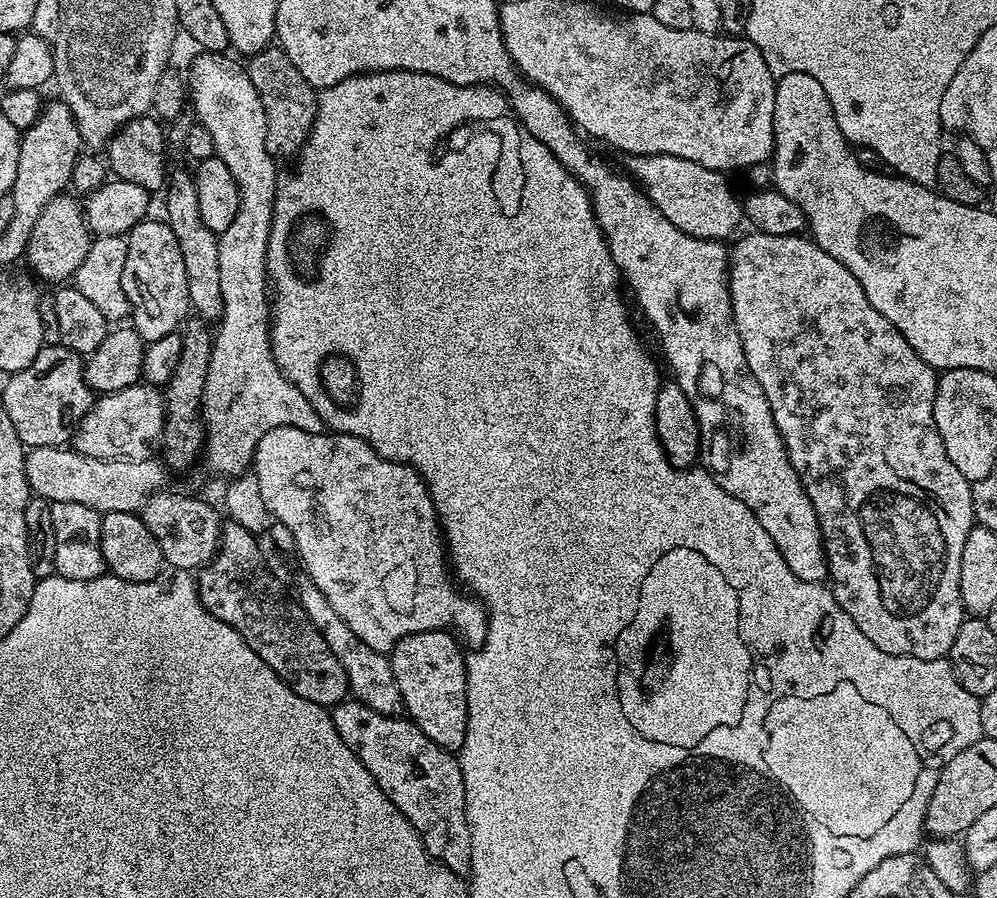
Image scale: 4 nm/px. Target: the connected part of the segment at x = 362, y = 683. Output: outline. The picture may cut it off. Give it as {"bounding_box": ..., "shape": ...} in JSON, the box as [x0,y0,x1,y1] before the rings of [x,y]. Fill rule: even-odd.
{"bounding_box":[298,578,404,716],"shape":[[[307,578],[301,580],[300,596],[298,595],[300,608],[308,616],[308,621],[318,630],[318,634],[322,634],[326,646],[330,646],[330,654],[334,654],[334,658],[342,662],[351,699],[370,706],[370,710],[378,710],[378,714],[404,716],[402,690],[398,690],[398,678],[394,678],[391,659],[385,653],[366,646],[366,642],[362,642],[362,638],[358,638],[358,634],[354,634],[354,630],[350,630],[350,626],[342,622],[338,610],[334,610],[334,606],[326,602],[326,594],[322,594],[322,590],[318,590],[318,586],[314,586],[312,580]]]}

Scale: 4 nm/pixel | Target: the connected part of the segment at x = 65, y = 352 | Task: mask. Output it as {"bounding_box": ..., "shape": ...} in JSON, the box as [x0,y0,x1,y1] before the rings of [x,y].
{"bounding_box":[2,343,94,450],"shape":[[[61,343],[44,346],[25,369],[11,373],[5,380],[2,402],[28,450],[67,445],[76,425],[94,403],[94,393],[84,377],[84,360]]]}

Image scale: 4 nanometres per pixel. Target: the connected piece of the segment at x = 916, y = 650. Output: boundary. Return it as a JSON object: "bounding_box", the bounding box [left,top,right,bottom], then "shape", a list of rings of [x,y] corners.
{"bounding_box":[728,230,974,660],"shape":[[[755,230],[749,231],[749,233],[749,236],[742,237],[736,245],[733,243],[730,248],[728,294],[732,303],[732,321],[738,330],[738,338],[742,342],[742,350],[746,354],[748,369],[752,371],[752,377],[758,382],[758,386],[762,386],[762,390],[766,394],[766,402],[770,402],[772,417],[780,431],[784,449],[788,451],[788,460],[794,466],[797,474],[800,475],[802,486],[814,506],[814,514],[820,523],[820,539],[824,541],[824,559],[828,562],[828,576],[836,583],[833,588],[830,588],[831,599],[836,601],[836,605],[842,606],[842,610],[846,610],[852,624],[858,626],[858,630],[862,630],[862,634],[866,634],[866,638],[870,638],[870,642],[874,642],[874,646],[878,646],[878,650],[886,650],[886,654],[913,656],[923,660],[938,660],[947,657],[950,646],[954,646],[954,638],[958,638],[958,630],[966,619],[964,603],[960,597],[960,567],[962,566],[962,546],[966,546],[966,534],[970,534],[970,530],[974,527],[974,517],[972,515],[970,482],[958,471],[958,466],[954,466],[954,462],[950,462],[950,454],[946,454],[946,446],[942,446],[942,434],[938,434],[938,426],[934,422],[937,369],[927,364],[914,350],[914,346],[910,346],[910,342],[906,342],[906,338],[902,338],[900,331],[890,322],[886,322],[886,318],[882,318],[882,314],[878,314],[878,310],[874,310],[874,306],[870,306],[870,298],[866,298],[866,290],[862,290],[862,286],[858,286],[858,278],[854,278],[854,274],[850,274],[850,270],[846,270],[846,266],[842,266],[842,262],[838,262],[838,258],[830,258],[830,254],[826,254],[826,250],[822,250],[815,240],[804,234],[783,236],[782,234],[762,234]]]}

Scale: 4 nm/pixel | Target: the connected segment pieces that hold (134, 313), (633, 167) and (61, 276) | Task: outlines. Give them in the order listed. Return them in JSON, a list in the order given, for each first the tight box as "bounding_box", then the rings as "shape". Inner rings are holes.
[{"bounding_box":[124,218,190,342],"shape":[[[145,218],[127,234],[124,289],[130,309],[130,324],[145,342],[158,342],[166,334],[177,331],[190,315],[186,290],[186,265],[182,262],[182,250],[178,250],[178,238],[163,219]]]},{"bounding_box":[627,154,742,241],"shape":[[[670,154],[628,156],[627,175],[631,176],[646,193],[650,202],[682,234],[690,234],[703,240],[727,241],[728,235],[742,224],[742,200],[732,193],[729,177],[712,168],[698,166],[698,162],[686,162],[686,158],[674,158]]]},{"bounding_box":[26,194,93,286],"shape":[[[72,194],[55,196],[46,206],[46,210],[38,214],[38,222],[34,222],[34,230],[30,230],[26,261],[28,260],[29,266],[33,269],[28,268],[40,280],[42,278],[46,283],[52,284],[51,286],[63,285],[75,277],[78,266],[82,264],[82,258],[86,258],[92,242],[93,237],[84,220],[81,201]]]}]

